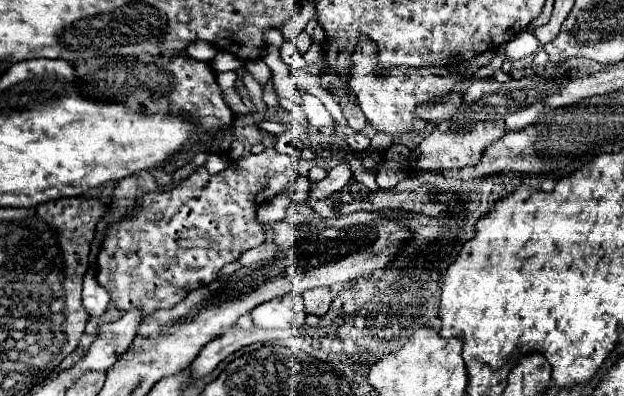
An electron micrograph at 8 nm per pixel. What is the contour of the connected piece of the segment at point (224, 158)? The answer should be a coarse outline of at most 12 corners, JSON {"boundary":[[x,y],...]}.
{"boundary":[[212,153],[204,166],[210,174],[218,174],[227,168],[228,155]]}

